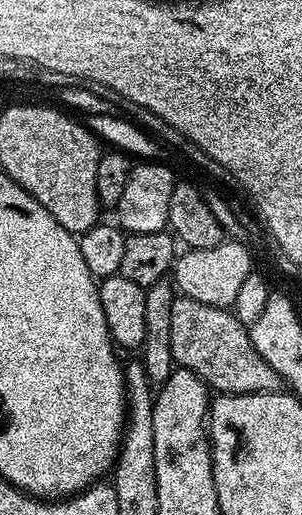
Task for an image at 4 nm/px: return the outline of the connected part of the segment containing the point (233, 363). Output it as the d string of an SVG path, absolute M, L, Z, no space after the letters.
M176 298L173 318L169 322L169 338L176 365L200 376L208 389L216 393L273 392L280 387L281 381L273 366L257 354L248 325L240 322L234 311L205 306L205 302Z

